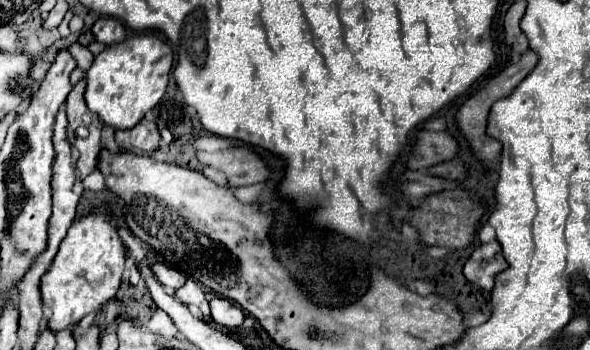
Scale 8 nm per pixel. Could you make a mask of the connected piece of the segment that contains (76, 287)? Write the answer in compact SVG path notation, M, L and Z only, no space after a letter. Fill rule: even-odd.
M97 208L93 214L73 222L57 256L53 258L53 264L41 278L43 306L51 310L45 326L59 332L75 326L89 314L99 314L103 304L117 294L123 270L125 246L121 244L117 230L111 226L107 208Z

